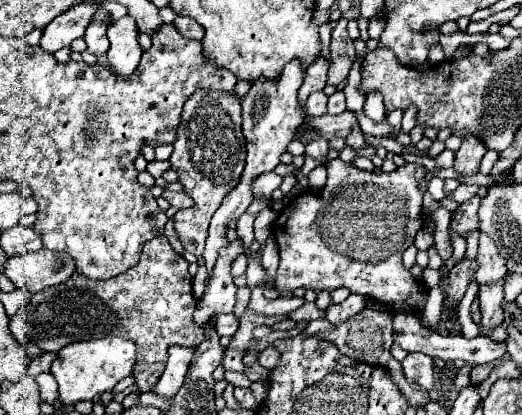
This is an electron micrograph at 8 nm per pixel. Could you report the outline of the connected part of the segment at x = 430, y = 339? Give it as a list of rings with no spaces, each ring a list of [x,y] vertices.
[[[397,312],[393,315],[393,342],[399,344],[403,350],[407,352],[423,352],[427,356],[435,356],[441,360],[465,360],[469,364],[485,364],[501,358],[506,353],[506,344],[487,338],[487,336],[477,336],[477,338],[465,338],[465,336],[441,336],[435,330],[427,328],[421,324],[421,320],[417,316],[413,316],[411,312]]]

